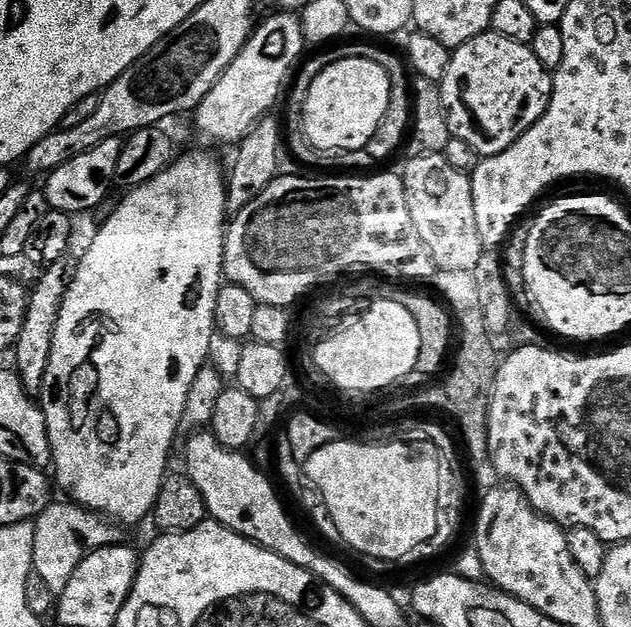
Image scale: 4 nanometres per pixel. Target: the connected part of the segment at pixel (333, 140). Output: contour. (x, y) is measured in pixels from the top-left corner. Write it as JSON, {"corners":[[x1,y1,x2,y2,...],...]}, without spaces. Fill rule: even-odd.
{"corners":[[360,56,336,58,325,70,316,72,301,109,306,143,319,152,360,152,369,138,377,134,385,110,389,110,391,83,389,74,377,62],[303,116,303,117,302,117]]}

